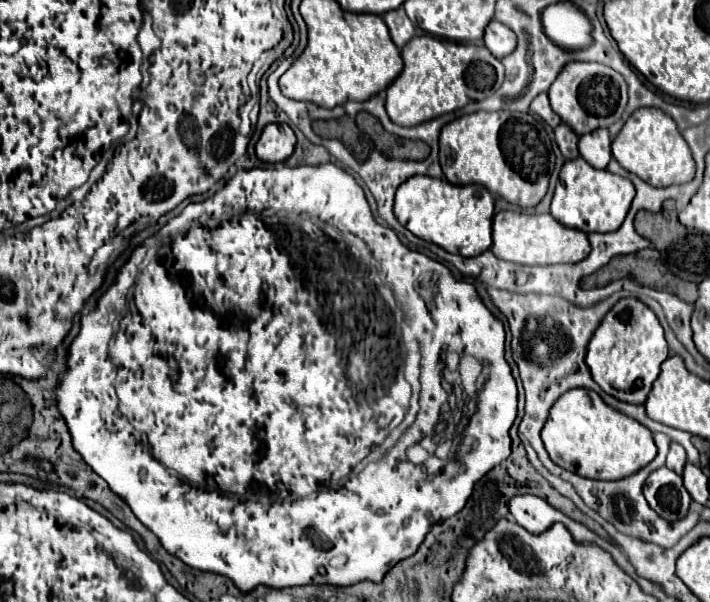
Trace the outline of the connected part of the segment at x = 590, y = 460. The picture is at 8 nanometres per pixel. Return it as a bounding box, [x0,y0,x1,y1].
[542,389,656,479]

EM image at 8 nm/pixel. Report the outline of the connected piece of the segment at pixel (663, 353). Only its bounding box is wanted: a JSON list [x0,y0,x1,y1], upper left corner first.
[586,297,668,403]

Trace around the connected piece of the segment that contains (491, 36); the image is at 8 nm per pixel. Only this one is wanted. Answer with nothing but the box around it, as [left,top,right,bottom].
[484,21,516,59]

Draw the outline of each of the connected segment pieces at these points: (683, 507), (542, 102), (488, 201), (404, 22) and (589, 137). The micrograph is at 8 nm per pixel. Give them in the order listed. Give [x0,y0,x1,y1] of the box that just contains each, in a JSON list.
[[644,467,690,521],[530,93,560,127],[394,175,494,257],[384,7,416,49],[580,129,612,169]]

